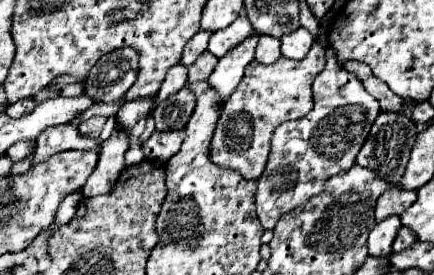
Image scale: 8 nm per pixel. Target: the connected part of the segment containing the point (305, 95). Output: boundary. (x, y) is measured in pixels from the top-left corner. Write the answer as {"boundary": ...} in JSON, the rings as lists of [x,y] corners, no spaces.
{"boundary":[[[314,42],[302,60],[280,58],[272,66],[252,60],[240,86],[222,106],[210,142],[210,160],[220,168],[232,168],[240,172],[246,180],[256,180],[266,168],[274,130],[288,120],[304,118],[312,110],[312,82],[320,70],[324,70],[324,48],[318,42]]]}

